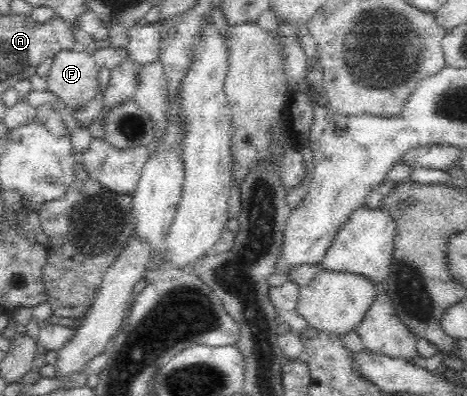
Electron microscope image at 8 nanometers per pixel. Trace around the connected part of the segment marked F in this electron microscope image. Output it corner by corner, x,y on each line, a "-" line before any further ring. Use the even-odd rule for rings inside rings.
61,48
53,57
50,70
46,73
47,90
63,101
69,109
78,109
89,103
99,90
99,67
93,54
84,51
84,48

